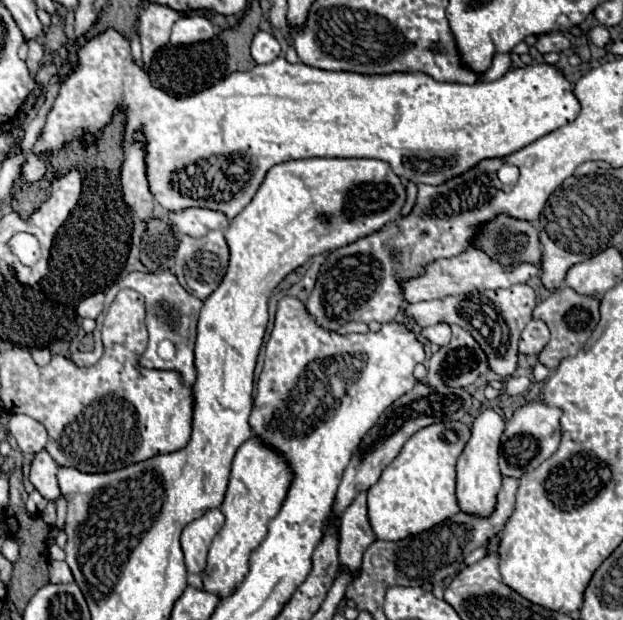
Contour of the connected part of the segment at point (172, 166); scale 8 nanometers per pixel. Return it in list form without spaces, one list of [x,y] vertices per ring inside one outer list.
[[[106,30],[78,48],[78,62],[62,82],[56,102],[46,118],[44,132],[32,150],[26,152],[20,174],[28,184],[40,182],[46,174],[46,154],[50,150],[62,150],[76,140],[82,140],[86,146],[88,136],[100,136],[114,114],[122,112],[126,114],[122,144],[128,148],[134,134],[142,132],[148,186],[152,196],[166,210],[200,206],[222,210],[232,220],[254,198],[270,166],[290,158],[380,158],[386,160],[398,176],[404,176],[414,184],[438,184],[454,174],[462,174],[462,170],[468,170],[482,158],[500,158],[536,142],[556,128],[570,124],[578,116],[578,110],[580,106],[572,94],[572,86],[562,72],[550,64],[512,68],[512,72],[494,82],[458,84],[436,82],[422,72],[328,72],[310,68],[302,62],[290,64],[280,56],[272,64],[254,66],[250,72],[234,72],[202,92],[176,98],[152,86],[146,70],[136,66],[130,42],[122,34]]]

